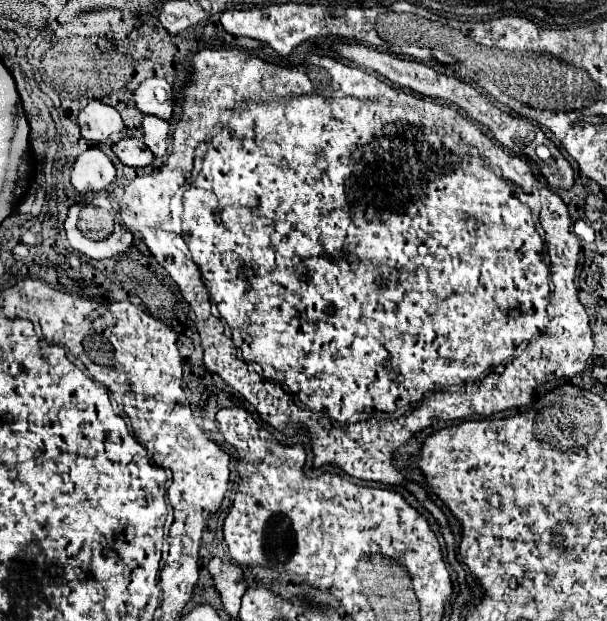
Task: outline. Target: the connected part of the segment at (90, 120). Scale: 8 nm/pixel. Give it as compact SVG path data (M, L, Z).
M90 99L90 103L82 107L78 115L78 125L82 137L88 141L104 141L124 129L120 113L98 99Z

